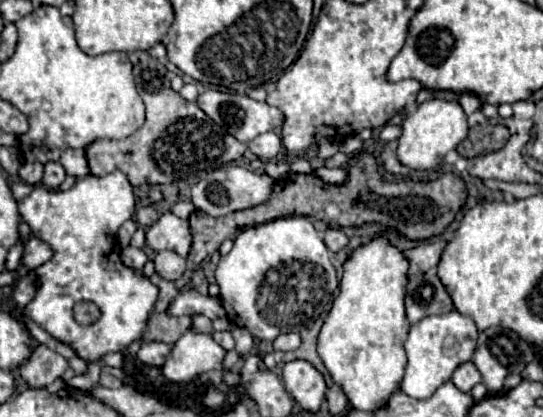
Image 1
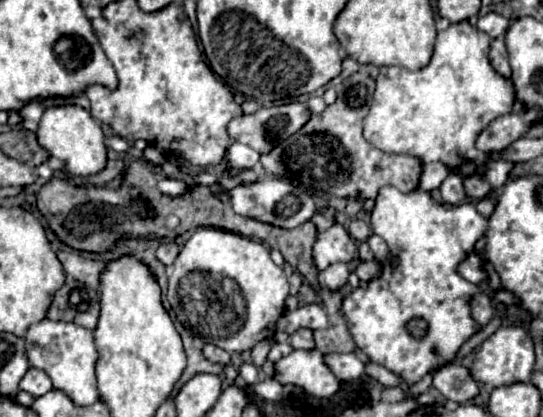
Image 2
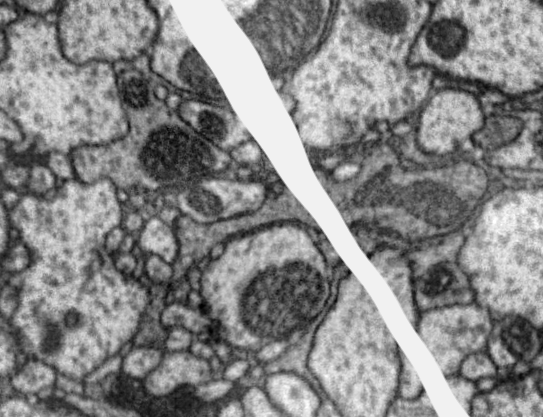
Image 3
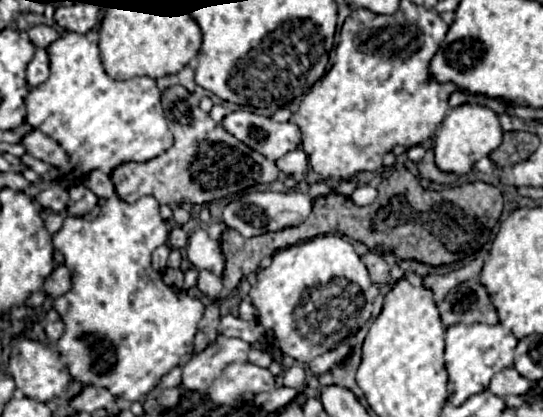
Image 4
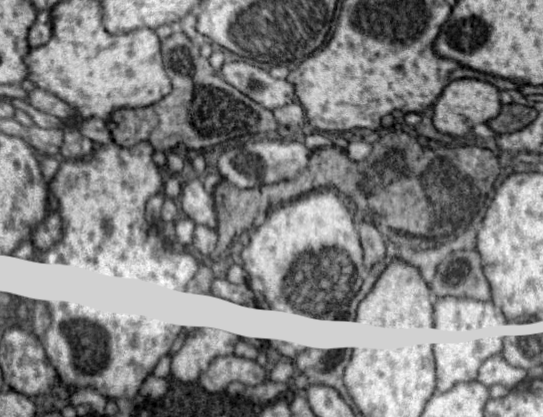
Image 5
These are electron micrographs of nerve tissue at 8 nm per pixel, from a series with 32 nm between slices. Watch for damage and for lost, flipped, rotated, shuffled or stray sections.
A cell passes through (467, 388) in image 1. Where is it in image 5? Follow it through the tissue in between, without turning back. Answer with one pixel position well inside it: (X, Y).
(496, 371)

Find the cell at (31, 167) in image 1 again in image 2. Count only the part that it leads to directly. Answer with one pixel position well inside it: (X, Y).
(475, 188)

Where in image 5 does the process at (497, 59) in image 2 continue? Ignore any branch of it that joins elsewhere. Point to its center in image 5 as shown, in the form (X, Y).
(41, 33)

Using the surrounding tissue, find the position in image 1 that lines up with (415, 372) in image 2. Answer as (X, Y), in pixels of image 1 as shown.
(87, 357)

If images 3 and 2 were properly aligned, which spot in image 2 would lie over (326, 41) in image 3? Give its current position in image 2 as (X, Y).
(203, 65)

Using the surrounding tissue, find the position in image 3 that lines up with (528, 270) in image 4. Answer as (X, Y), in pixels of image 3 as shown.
(511, 250)

